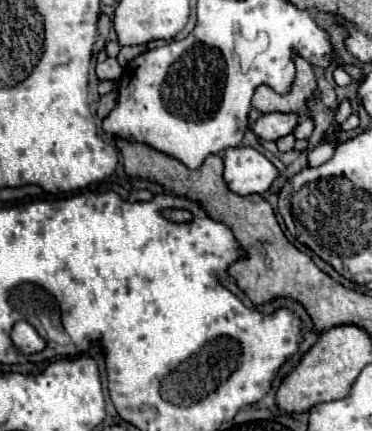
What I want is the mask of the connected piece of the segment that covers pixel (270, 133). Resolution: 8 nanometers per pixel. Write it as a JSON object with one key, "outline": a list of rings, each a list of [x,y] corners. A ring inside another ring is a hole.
{"outline":[[[266,113],[252,125],[252,133],[264,141],[276,141],[292,133],[294,127],[296,127],[296,115]]]}

